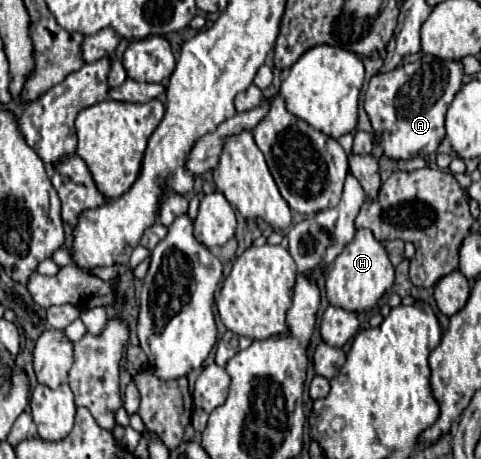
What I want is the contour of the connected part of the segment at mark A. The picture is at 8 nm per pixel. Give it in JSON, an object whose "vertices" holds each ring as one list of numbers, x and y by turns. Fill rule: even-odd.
{"vertices":[[431,55,387,73,375,73,365,93,365,111,383,153,395,161,435,153,445,137,447,107,461,89,463,75,461,61,443,61]]}

